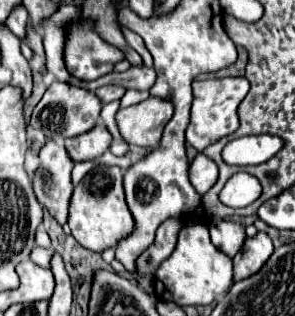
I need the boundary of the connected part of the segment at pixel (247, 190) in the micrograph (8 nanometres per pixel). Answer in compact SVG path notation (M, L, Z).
M235 173L223 187L221 203L227 207L247 207L261 195L259 181L249 173Z

